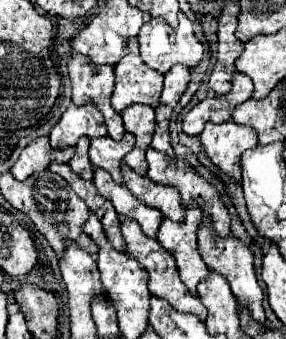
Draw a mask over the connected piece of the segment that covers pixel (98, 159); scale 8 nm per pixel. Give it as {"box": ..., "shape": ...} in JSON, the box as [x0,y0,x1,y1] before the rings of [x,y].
{"box":[89,132,135,182],"shape":[[[125,132],[121,140],[113,140],[111,136],[103,136],[103,138],[93,138],[91,146],[89,146],[89,158],[93,162],[93,166],[99,166],[103,170],[107,170],[115,182],[123,182],[121,178],[121,160],[123,156],[135,146],[135,136]]]}

